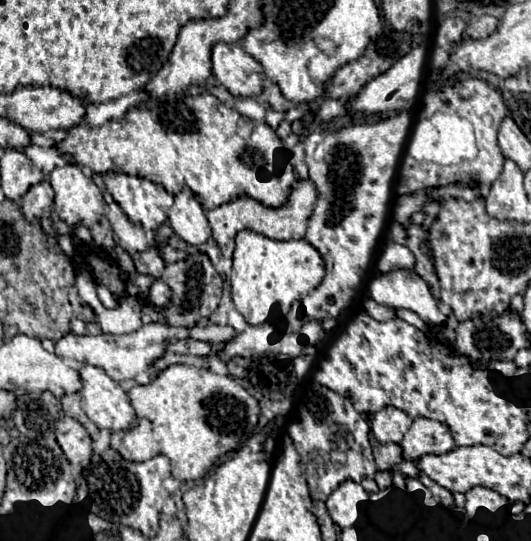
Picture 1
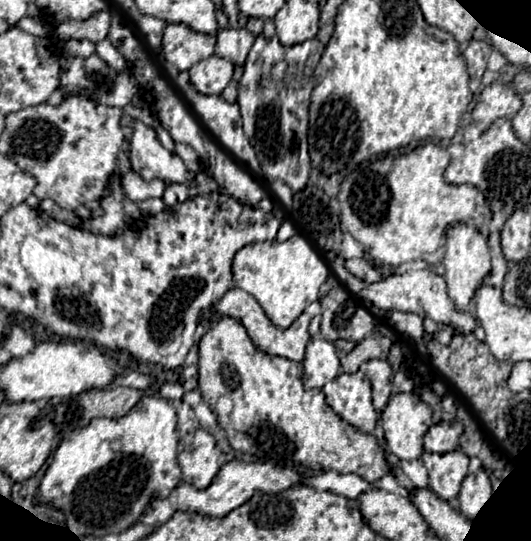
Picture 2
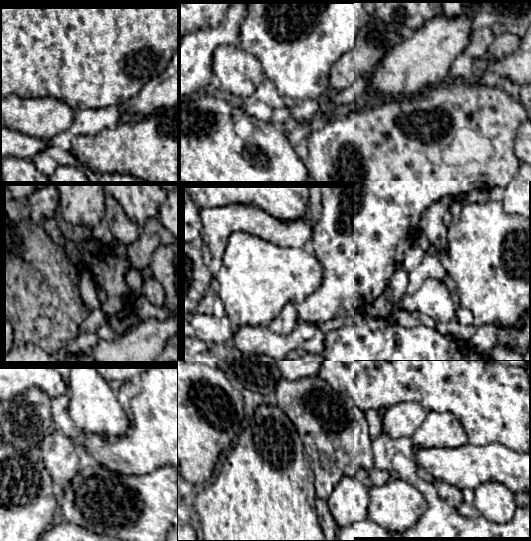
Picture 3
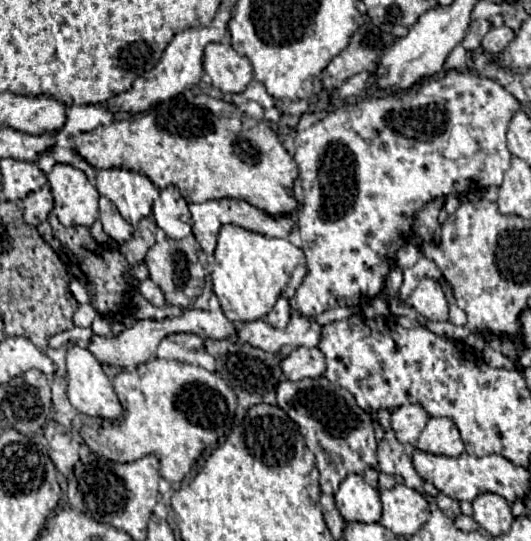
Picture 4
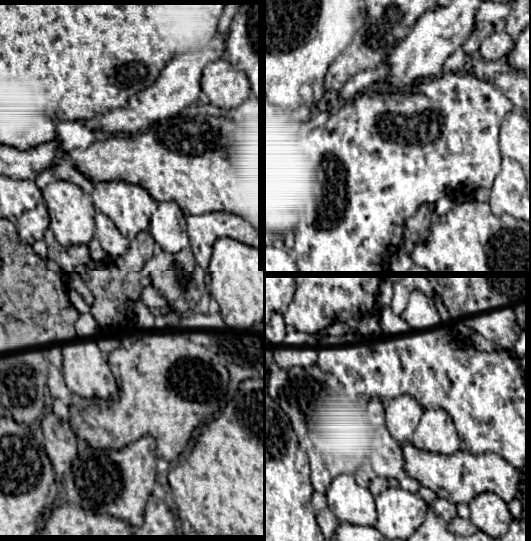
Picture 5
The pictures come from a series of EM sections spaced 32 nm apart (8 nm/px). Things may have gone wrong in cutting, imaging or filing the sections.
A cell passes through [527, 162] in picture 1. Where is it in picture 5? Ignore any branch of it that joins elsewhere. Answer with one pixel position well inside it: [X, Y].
[517, 142]

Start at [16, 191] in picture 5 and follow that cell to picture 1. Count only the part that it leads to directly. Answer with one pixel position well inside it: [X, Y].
[17, 174]

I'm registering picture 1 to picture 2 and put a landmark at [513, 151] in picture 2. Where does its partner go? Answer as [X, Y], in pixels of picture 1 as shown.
[124, 513]

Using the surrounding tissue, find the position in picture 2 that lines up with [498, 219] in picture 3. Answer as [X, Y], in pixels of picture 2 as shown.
[44, 180]

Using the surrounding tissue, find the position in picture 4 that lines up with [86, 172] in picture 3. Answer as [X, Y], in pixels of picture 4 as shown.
[84, 170]

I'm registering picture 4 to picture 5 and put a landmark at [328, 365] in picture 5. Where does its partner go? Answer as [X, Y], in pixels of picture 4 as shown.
[337, 376]

